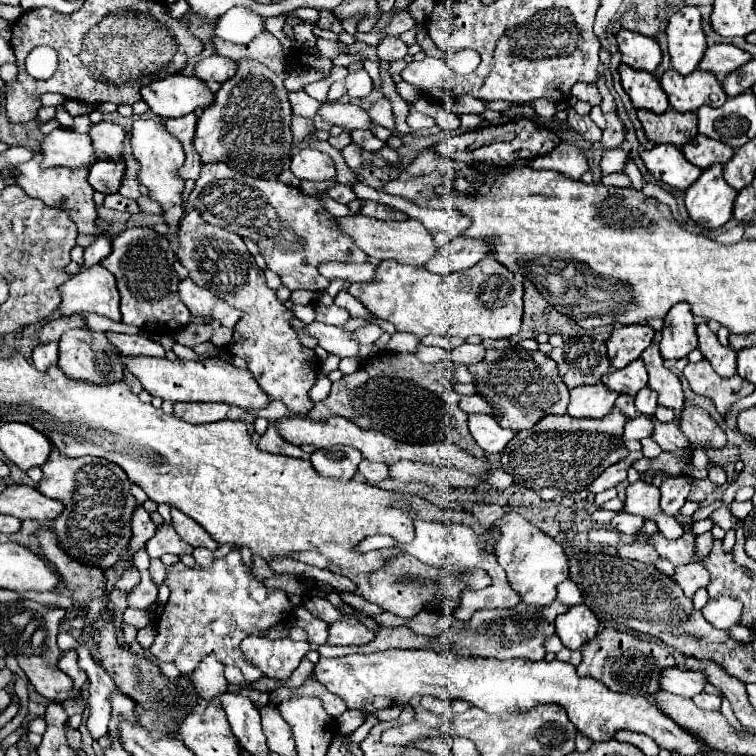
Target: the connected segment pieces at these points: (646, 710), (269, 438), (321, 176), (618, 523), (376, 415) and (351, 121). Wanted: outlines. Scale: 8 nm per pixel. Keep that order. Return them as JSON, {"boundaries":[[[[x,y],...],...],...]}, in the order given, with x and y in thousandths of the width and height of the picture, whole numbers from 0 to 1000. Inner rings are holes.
{"boundaries":[[[[509,858],[491,866],[456,866],[422,872],[417,896],[438,917],[456,925],[462,938],[496,943],[501,935],[533,933],[549,919],[573,919],[589,927],[615,925],[649,946],[671,940],[697,940],[713,930],[737,930],[750,938],[758,959],[784,980],[803,980],[816,964],[845,967],[869,980],[872,988],[896,991],[901,999],[933,996],[935,988],[914,970],[877,946],[869,933],[848,919],[811,917],[782,896],[766,896],[755,877],[700,874],[700,872],[639,872],[583,866],[565,858]],[[509,925],[509,927],[499,927]],[[499,930],[499,933],[496,933]],[[507,930],[507,933],[504,933]]],[[[356,560],[353,570],[348,573],[348,578],[345,578],[345,583],[343,583],[340,591],[348,594],[348,597],[356,597],[356,599],[369,599],[369,602],[382,602],[382,604],[403,604],[403,599],[398,597],[398,591],[377,583],[377,581],[366,573],[364,560]]],[[[401,194],[401,197],[396,197],[393,205],[388,205],[385,226],[396,237],[433,239],[433,237],[443,234],[443,216],[433,202],[414,197],[414,194]]],[[[821,676],[819,681],[811,684],[808,697],[811,697],[813,702],[819,702],[819,705],[843,708],[843,705],[851,700],[851,692],[853,692],[853,684],[843,684],[843,681],[835,681],[835,679]]],[[[501,464],[491,470],[478,488],[454,496],[438,509],[433,528],[414,536],[406,549],[411,557],[435,552],[456,552],[480,567],[496,567],[536,586],[575,586],[594,583],[615,594],[626,604],[642,604],[642,597],[620,578],[618,546],[607,541],[607,522],[599,515],[599,478],[560,480],[549,470]]],[[[427,136],[422,144],[422,152],[435,160],[438,165],[454,168],[456,173],[470,173],[470,171],[493,171],[496,160],[488,155],[483,144],[467,136]]]]}

